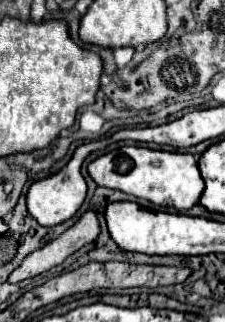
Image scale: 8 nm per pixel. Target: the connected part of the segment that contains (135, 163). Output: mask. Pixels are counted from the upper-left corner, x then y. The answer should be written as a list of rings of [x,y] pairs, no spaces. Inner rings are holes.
[[[120,147],[96,157],[88,165],[88,173],[100,187],[118,189],[128,195],[148,199],[160,207],[172,207],[176,211],[188,211],[190,207],[194,207],[204,191],[204,181],[196,157],[192,153],[182,153],[182,151]]]

